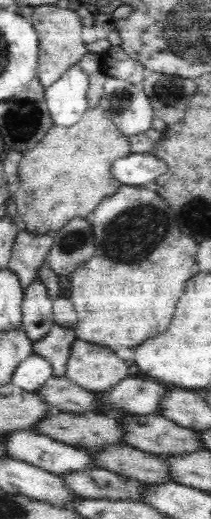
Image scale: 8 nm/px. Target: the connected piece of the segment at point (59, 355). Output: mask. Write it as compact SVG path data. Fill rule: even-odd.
M54 324L43 338L33 343L33 352L50 360L53 365L52 375L64 376L67 360L76 340L75 328Z

